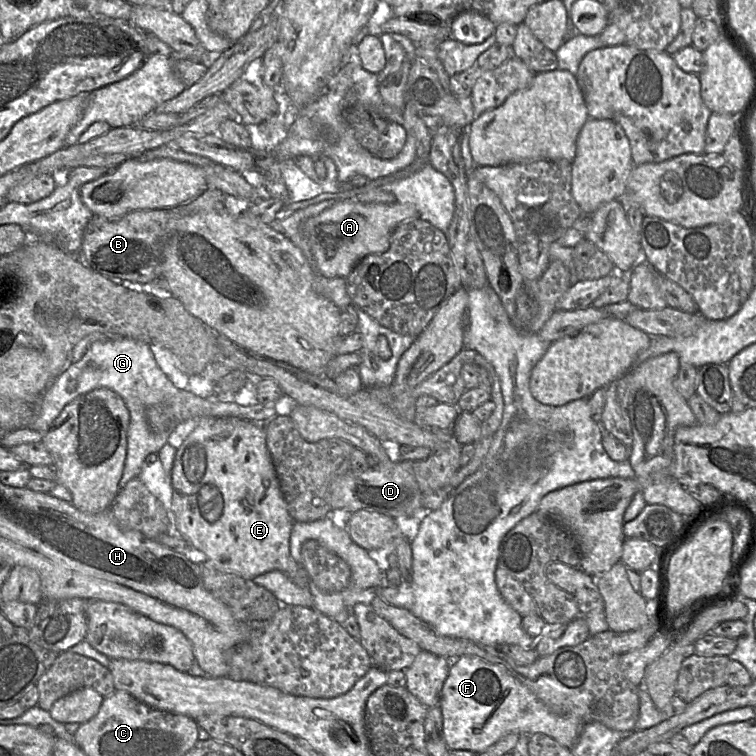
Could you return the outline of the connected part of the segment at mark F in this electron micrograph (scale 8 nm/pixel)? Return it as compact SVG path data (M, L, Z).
M471 655L459 657L450 664L439 707L447 748L472 751L477 755L484 753L511 733L543 733L571 750L585 725L578 718L562 717L553 713L504 666L491 664Z

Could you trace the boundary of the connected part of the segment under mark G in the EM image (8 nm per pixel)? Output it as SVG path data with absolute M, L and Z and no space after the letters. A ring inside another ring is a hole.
M113 337L92 343L78 361L66 366L42 393L37 401L36 411L26 427L45 433L69 402L97 388L107 388L117 393L130 415L126 457L118 484L119 489L140 474L146 456L158 453L167 444L170 434L180 422L199 420L203 417L236 417L266 423L277 414L275 403L242 406L232 402L233 396L203 399L191 392L177 389L158 366L149 344L129 338ZM155 404L164 404L173 412L172 424L166 433L154 433L147 424L145 410Z

